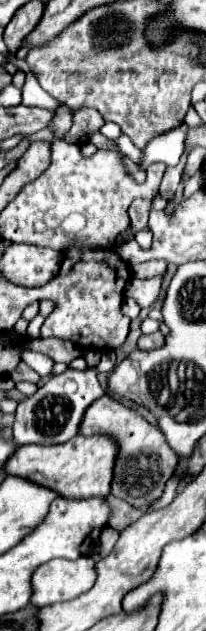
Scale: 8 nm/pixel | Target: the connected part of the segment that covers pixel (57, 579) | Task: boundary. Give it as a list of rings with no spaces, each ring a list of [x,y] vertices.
[[[92,558],[52,560],[40,566],[32,578],[32,604],[48,606],[72,600],[96,582],[96,562]]]

